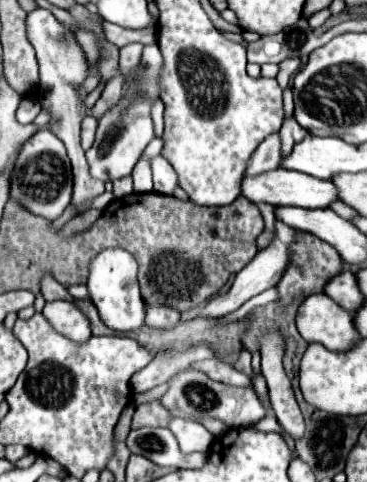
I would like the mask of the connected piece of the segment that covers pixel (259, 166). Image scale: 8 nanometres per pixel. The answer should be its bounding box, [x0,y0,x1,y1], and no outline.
[245,133,281,175]

